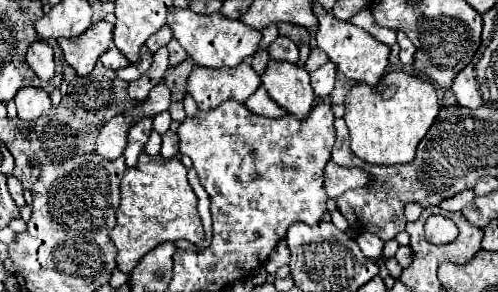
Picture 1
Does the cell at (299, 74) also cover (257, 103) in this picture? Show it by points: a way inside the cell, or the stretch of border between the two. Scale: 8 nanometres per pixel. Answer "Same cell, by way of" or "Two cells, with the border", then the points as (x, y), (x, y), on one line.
Two cells, with the border (262, 84), (267, 90), (269, 97), (277, 105), (286, 109), (288, 114)

